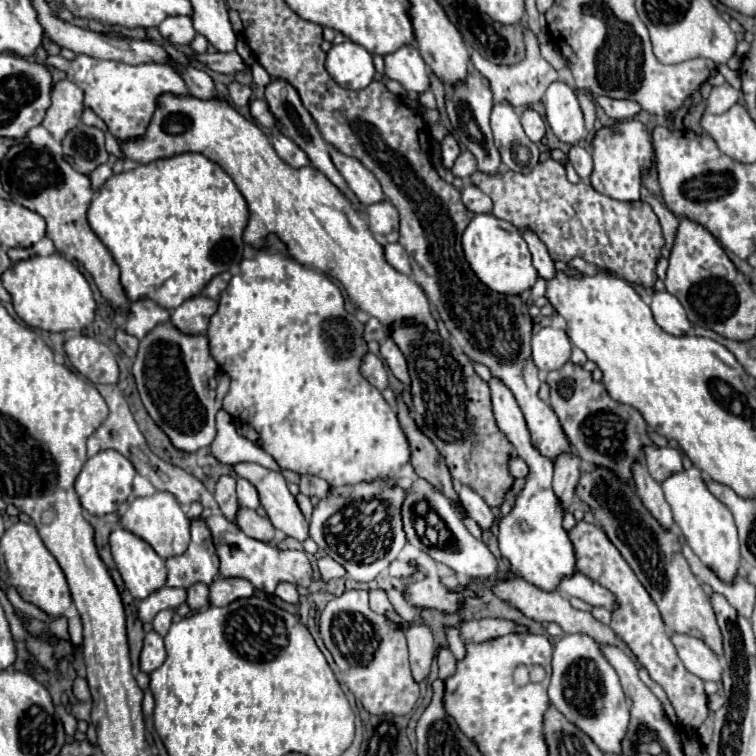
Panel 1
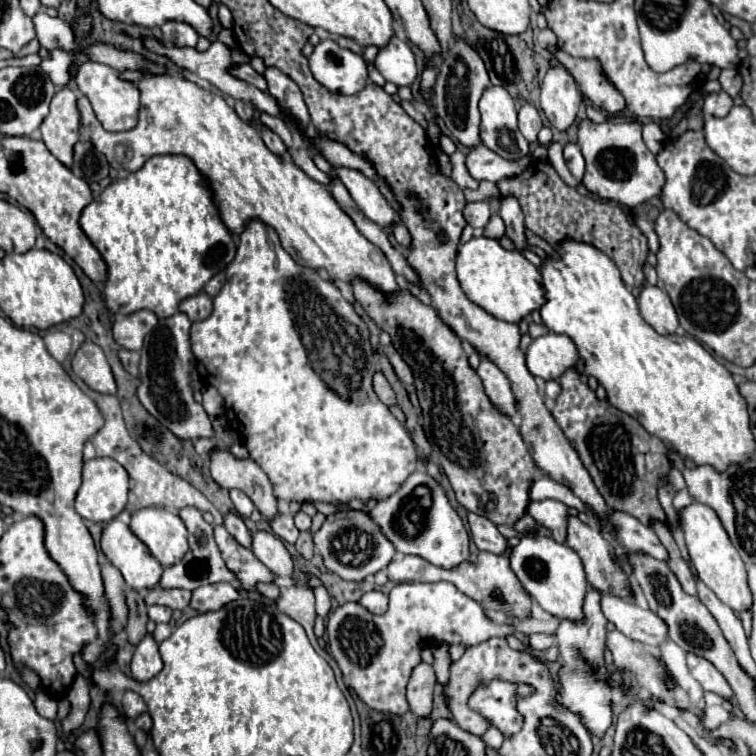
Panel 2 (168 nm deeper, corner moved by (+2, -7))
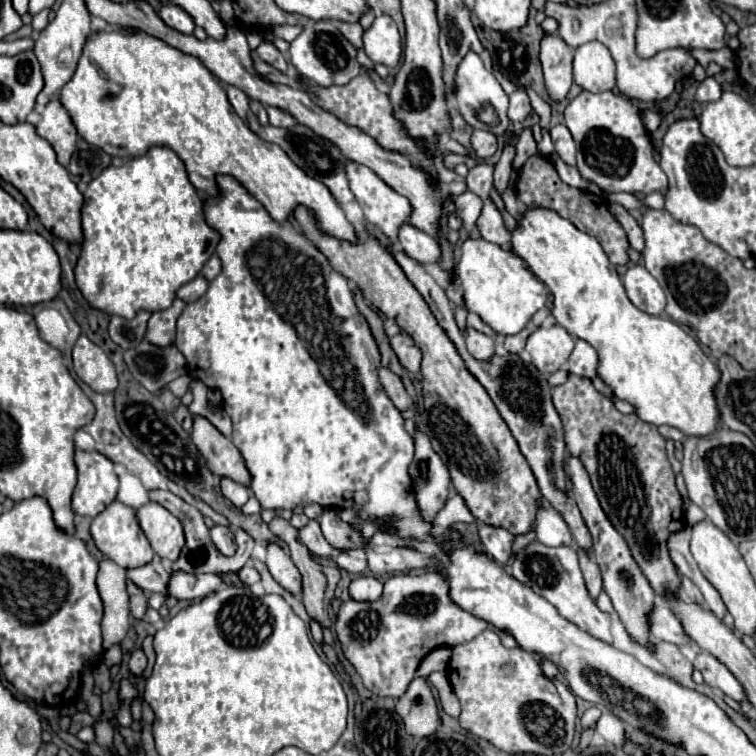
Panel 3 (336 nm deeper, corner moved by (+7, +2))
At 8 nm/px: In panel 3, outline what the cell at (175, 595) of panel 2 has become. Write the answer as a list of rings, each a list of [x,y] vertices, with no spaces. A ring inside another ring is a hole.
[[[155,556],[149,564],[139,566],[139,568],[129,568],[127,578],[133,580],[141,590],[149,592],[161,592],[167,594],[165,582],[169,580],[169,570],[163,566],[159,556]]]

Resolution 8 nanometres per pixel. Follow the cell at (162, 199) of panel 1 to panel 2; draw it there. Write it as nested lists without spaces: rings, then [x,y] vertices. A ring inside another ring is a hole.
[[[154,155],[136,173],[110,183],[102,195],[82,211],[80,227],[108,265],[108,281],[104,285],[106,307],[112,313],[122,315],[140,309],[150,309],[160,319],[174,315],[182,299],[200,293],[216,273],[224,271],[234,261],[236,255],[236,243],[220,219],[214,191],[186,155]]]

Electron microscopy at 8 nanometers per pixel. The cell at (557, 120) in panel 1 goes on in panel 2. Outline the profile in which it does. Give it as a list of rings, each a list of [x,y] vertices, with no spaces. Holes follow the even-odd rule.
[[[552,67],[542,83],[540,107],[548,121],[558,131],[568,131],[576,121],[578,107],[582,103],[582,93],[576,87],[574,77],[564,67]]]

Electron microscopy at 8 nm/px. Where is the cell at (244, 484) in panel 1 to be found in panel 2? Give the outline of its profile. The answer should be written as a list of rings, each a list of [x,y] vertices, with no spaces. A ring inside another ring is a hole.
[[[230,489],[230,499],[242,517],[250,517],[250,513],[254,511],[254,503],[246,493],[242,493],[240,489]]]

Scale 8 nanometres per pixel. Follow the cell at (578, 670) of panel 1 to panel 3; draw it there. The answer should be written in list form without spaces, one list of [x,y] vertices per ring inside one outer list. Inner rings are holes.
[[[577,548],[577,554],[579,554],[579,564],[581,564],[581,570],[583,570],[583,576],[585,576],[587,590],[591,594],[591,598],[597,598],[597,594],[603,588],[603,584],[601,584],[601,570],[599,570],[597,562],[591,560],[591,556],[589,556],[587,550]]]

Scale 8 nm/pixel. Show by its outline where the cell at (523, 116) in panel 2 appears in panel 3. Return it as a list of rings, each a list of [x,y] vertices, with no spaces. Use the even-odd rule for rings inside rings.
[[[517,90],[509,96],[509,120],[511,122],[523,122],[531,114],[531,102],[525,90]]]

